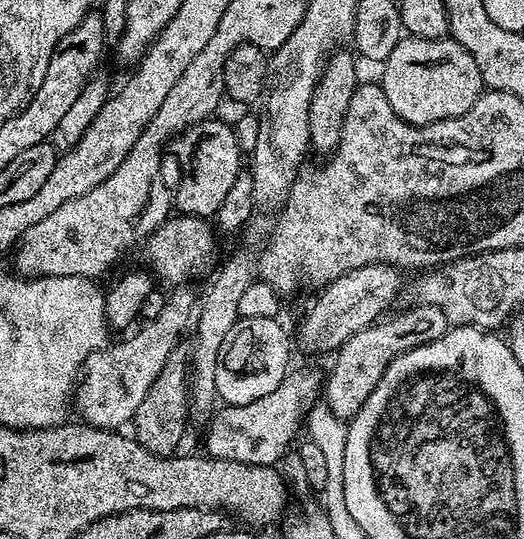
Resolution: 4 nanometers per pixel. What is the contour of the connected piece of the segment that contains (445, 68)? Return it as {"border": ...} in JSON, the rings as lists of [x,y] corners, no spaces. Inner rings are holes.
{"border":[[[403,36],[380,70],[382,77],[378,82],[390,107],[416,127],[464,115],[477,103],[485,88],[474,57],[451,37],[426,39]]]}

